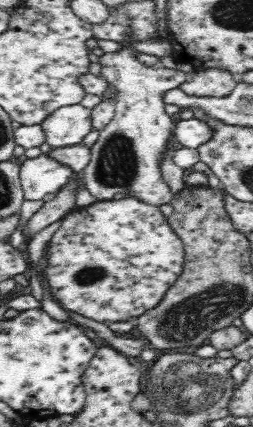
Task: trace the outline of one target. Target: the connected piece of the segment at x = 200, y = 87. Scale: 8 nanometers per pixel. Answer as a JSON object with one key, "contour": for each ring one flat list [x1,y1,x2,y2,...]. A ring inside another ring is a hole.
{"contour":[[209,68,197,70,193,78,182,84,179,89,184,91,184,94,195,97,227,97,235,89,237,83,237,75,217,68]]}

